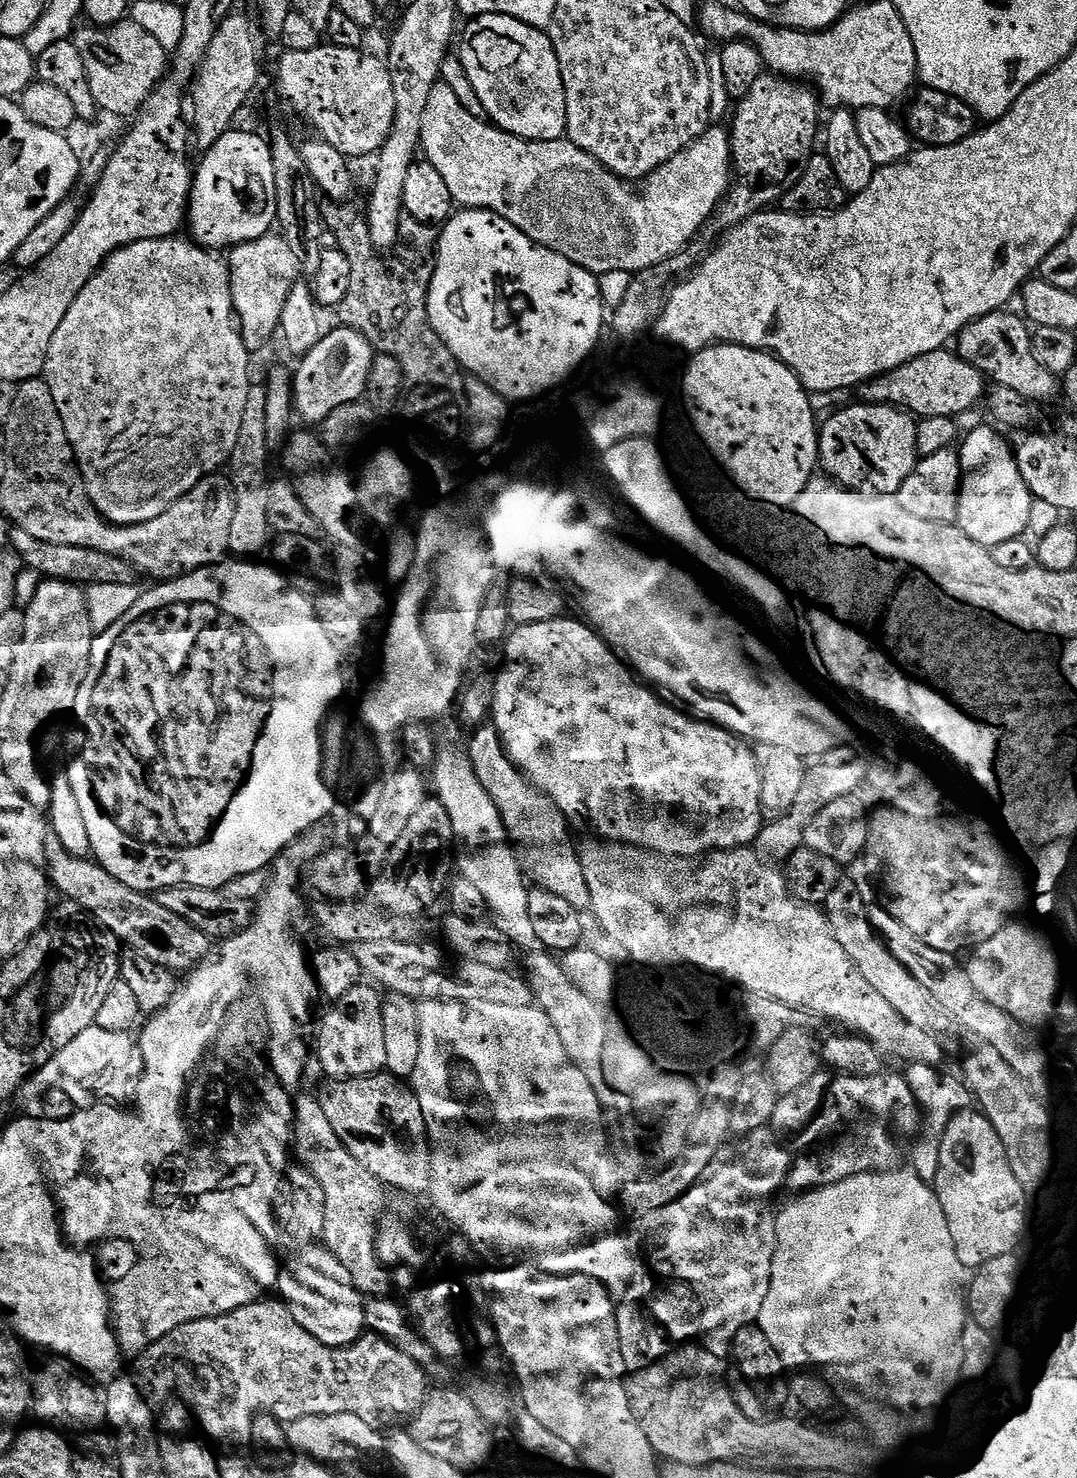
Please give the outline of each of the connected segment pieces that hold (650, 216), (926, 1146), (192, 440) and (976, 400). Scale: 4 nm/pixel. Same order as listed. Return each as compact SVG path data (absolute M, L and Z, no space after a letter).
M466 77L441 78L426 102L420 135L423 155L446 170L453 168L464 179L465 186L476 192L501 192L512 200L521 200L542 223L557 228L574 247L608 264L625 264L631 270L639 270L653 268L677 256L699 237L696 235L703 230L704 223L715 217L734 184L732 142L729 133L717 126L709 127L690 147L643 177L644 185L639 192L628 185L631 183L627 179L604 167L587 147L579 148L569 138L542 140L524 134L515 136L480 116L483 112Z
M912 1062L907 1065L906 1075L911 1090L916 1095L916 1101L922 1113L922 1127L919 1129L920 1141L912 1152L911 1167L921 1178L935 1178L940 1165L942 1138L946 1134L946 1126L969 1107L970 1088L963 1079L951 1076L948 1072L939 1072L932 1062Z
M174 235L153 240L136 240L105 257L100 268L74 298L58 330L54 330L48 356L44 359L42 372L54 394L54 406L58 406L58 414L62 418L68 441L72 443L72 453L76 455L80 477L84 480L94 506L109 524L145 524L158 518L169 506L178 502L178 498L198 486L200 480L219 473L223 469L220 467L223 464L225 467L231 461L232 451L238 442L238 430L242 430L242 414L246 410L246 394L250 383L250 349L244 345L240 333L237 308L230 290L228 262L219 251L209 250L191 239L180 239L179 235Z
M943 347L930 354L922 354L892 372L876 377L867 385L872 395L869 397L873 401L889 402L894 406L906 404L928 416L959 417L961 413L973 411L986 395L984 376L971 359L965 358L959 351L948 351L952 350Z

